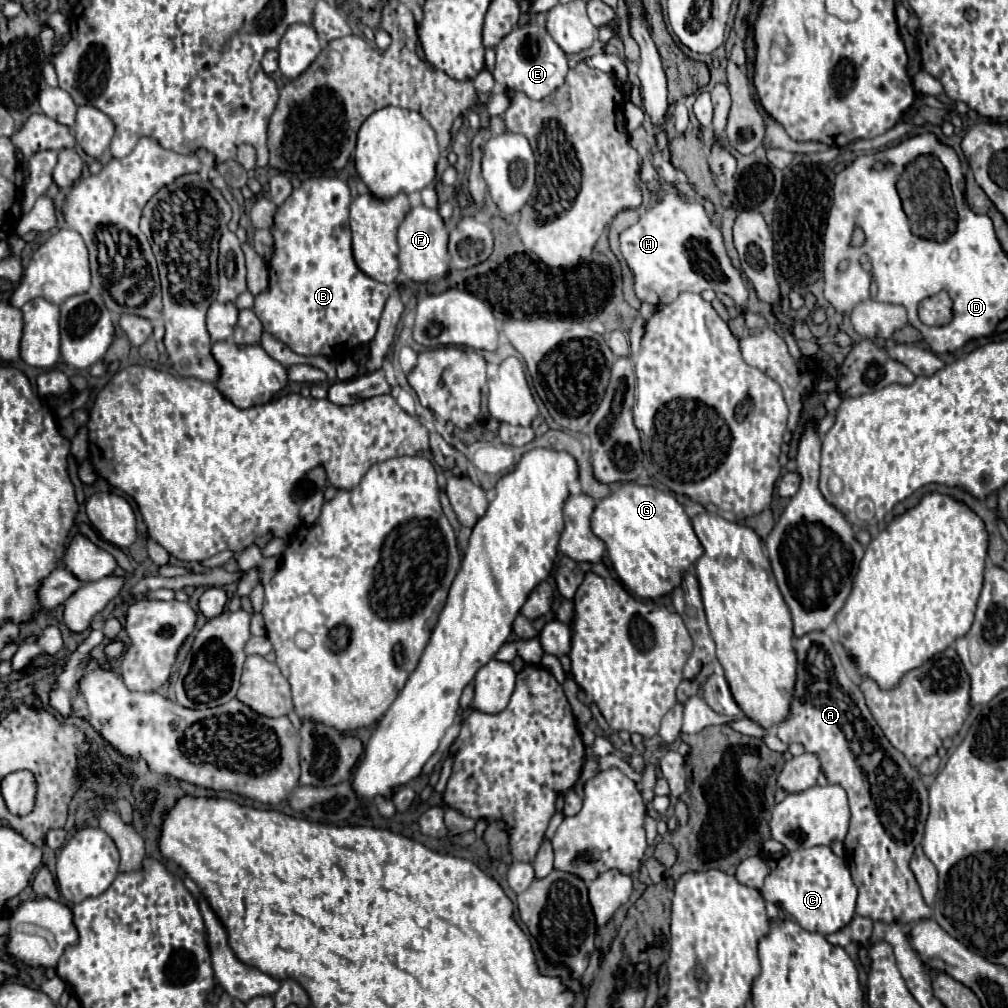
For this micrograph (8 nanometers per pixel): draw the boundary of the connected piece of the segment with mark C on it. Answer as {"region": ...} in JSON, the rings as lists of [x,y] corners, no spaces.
{"region":[[[811,847],[789,851],[783,849],[769,859],[769,875],[761,895],[765,901],[779,905],[803,929],[821,935],[841,931],[855,915],[857,887],[853,885],[849,867],[829,847]]]}

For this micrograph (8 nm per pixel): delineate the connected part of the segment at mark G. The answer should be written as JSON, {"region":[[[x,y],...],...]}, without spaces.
{"region":[[[623,483],[617,491],[599,499],[591,515],[591,529],[607,545],[607,555],[621,583],[641,599],[669,595],[681,583],[681,575],[703,555],[701,543],[697,543],[697,535],[683,507],[675,501],[673,495],[663,493],[661,489],[655,489],[651,485]]]}

